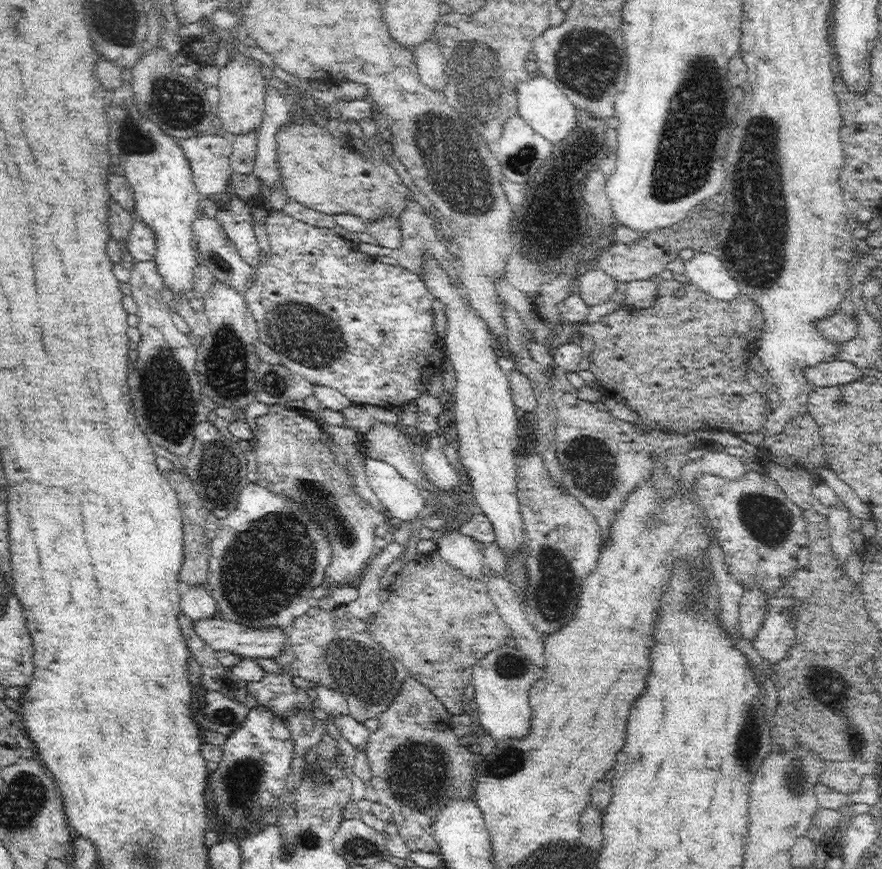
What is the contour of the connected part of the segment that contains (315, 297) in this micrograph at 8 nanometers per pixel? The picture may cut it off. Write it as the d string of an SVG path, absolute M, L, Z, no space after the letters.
M275 211L265 223L270 251L255 265L255 277L251 286L243 295L248 310L252 313L257 326L258 341L267 344L278 353L280 364L289 368L295 375L309 380L312 384L328 385L347 396L351 402L372 405L388 409L403 402L414 401L422 390L426 390L430 379L439 375L448 366L444 354L444 338L438 335L436 328L436 310L432 306L434 293L417 274L400 265L384 264L376 257L360 251L358 243L345 239L334 229L317 227L284 212Z

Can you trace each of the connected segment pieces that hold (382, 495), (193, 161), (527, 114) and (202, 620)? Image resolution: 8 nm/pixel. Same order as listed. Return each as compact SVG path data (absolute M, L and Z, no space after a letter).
M368 457L364 468L368 487L374 491L386 508L386 513L393 519L400 519L407 524L426 508L420 488L407 481L392 466Z
M194 135L177 140L177 145L191 166L191 174L202 197L227 192L232 174L230 156L234 154L230 138Z
M533 74L528 80L517 84L517 109L526 123L553 143L572 136L572 132L576 132L576 128L580 126L580 115L568 95L549 78L538 76L538 74Z
M200 617L192 623L193 634L212 650L253 659L271 658L281 645L281 629L250 630L226 619Z

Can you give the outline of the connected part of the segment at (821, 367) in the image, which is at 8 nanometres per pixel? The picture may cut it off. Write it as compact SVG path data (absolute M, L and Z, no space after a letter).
M839 359L822 362L816 368L806 370L806 378L810 379L815 387L844 386L866 375L866 370L856 366L853 362Z

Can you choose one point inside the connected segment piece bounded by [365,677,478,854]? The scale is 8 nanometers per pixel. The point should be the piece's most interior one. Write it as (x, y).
(419, 767)

